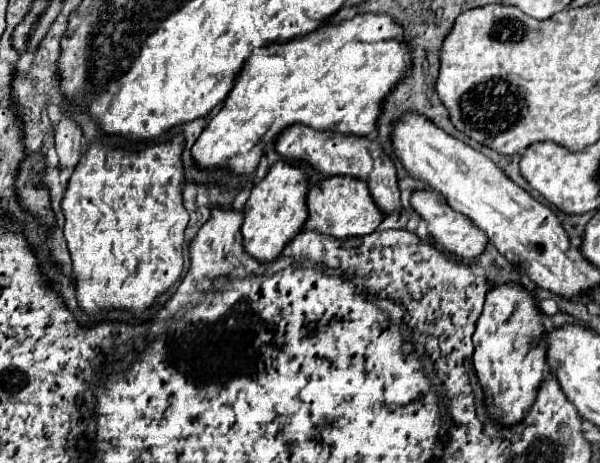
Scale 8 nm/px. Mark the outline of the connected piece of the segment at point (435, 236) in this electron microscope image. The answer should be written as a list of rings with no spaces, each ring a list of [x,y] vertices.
[[[424,189],[424,191],[414,191],[410,203],[412,203],[412,209],[414,209],[422,219],[428,221],[428,231],[430,231],[432,241],[434,241],[436,245],[440,245],[444,251],[454,253],[454,255],[458,255],[458,257],[462,257],[462,259],[474,259],[474,257],[478,257],[478,255],[486,249],[486,243],[488,243],[486,233],[484,233],[482,229],[478,229],[478,227],[476,227],[470,219],[466,219],[462,213],[454,211],[454,209],[444,201],[444,197],[442,197],[440,193],[428,191],[428,189]]]

